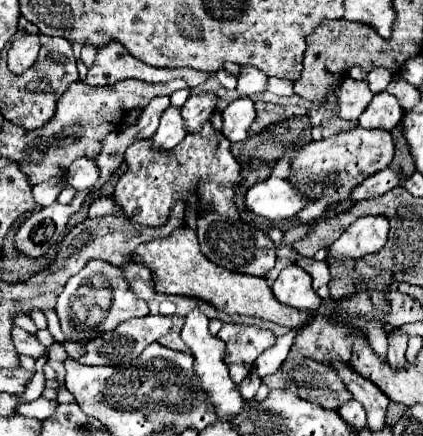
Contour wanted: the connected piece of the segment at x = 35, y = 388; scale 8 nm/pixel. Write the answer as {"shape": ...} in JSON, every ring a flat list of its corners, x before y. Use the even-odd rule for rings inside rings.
{"shape":[[54,341,54,343,46,348,46,353,42,357,36,360,35,364,35,373,29,382,28,386,26,387,25,391,23,393,17,393,17,397,23,401,23,403,30,403,31,401,34,401,35,399,38,399,42,396,42,392,45,389,45,377,43,375,43,366,48,361,48,354,50,349,55,345,60,344,57,341]]}

